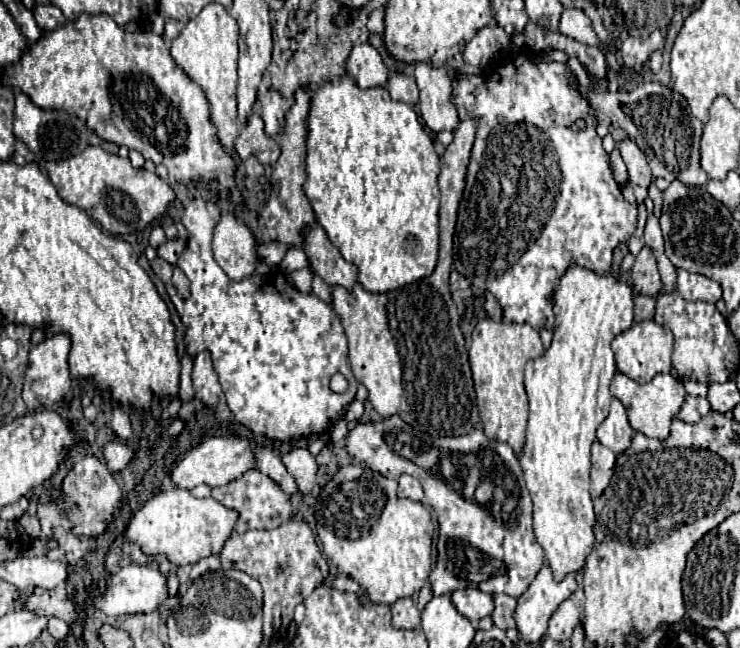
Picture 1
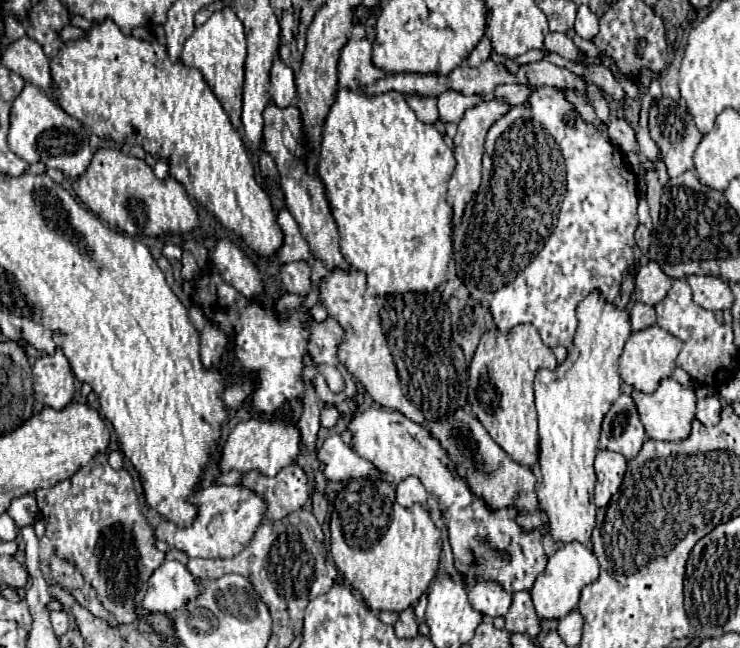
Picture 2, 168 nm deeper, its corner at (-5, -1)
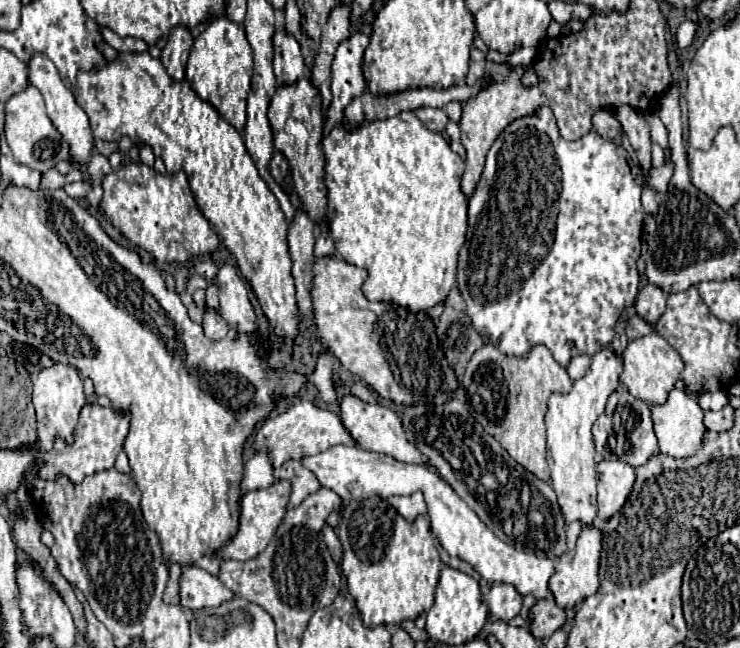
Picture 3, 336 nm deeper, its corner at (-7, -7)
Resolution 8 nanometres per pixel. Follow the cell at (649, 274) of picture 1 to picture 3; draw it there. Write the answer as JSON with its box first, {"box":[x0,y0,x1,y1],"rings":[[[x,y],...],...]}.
{"box":[634,284,668,324],"rings":[[[644,284],[638,292],[634,306],[640,318],[644,318],[648,324],[656,324],[666,310],[666,300],[668,294],[662,288],[658,288],[656,284]]]}

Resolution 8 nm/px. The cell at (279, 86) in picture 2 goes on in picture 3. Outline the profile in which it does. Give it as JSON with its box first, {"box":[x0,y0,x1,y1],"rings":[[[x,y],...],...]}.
{"box":[274,32,304,84],"rings":[[[282,32],[274,34],[274,76],[278,84],[296,84],[304,78],[304,60],[298,42]]]}

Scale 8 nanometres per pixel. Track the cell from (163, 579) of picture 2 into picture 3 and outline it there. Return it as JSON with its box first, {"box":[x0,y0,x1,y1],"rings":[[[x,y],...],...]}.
{"box":[178,564,234,610],"rings":[[[182,564],[178,594],[180,606],[188,610],[216,608],[234,596],[228,588],[222,586],[222,582],[216,576],[188,564]]]}

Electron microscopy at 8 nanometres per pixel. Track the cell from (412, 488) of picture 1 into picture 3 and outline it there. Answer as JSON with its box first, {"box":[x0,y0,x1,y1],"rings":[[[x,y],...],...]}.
{"box":[388,492,426,522],"rings":[[[414,492],[410,496],[392,496],[388,498],[388,502],[408,520],[412,522],[416,516],[420,514],[426,514],[426,502],[424,502],[424,496],[422,492]]]}

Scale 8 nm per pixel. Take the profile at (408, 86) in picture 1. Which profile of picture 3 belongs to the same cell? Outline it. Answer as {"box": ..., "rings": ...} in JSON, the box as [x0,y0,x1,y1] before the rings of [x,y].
{"box":[414,108,448,132],"rings":[[[418,108],[418,110],[414,110],[414,114],[422,120],[422,124],[426,128],[430,128],[434,132],[442,132],[446,128],[448,116],[440,108]]]}

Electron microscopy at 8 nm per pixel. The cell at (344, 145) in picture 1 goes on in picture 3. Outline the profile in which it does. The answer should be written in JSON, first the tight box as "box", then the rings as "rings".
{"box":[322,112,468,312],"rings":[[[400,112],[394,118],[386,120],[374,120],[374,122],[362,122],[354,128],[346,126],[344,122],[336,126],[324,140],[322,140],[324,156],[326,156],[326,186],[328,186],[328,220],[330,220],[330,236],[334,240],[336,252],[348,262],[358,268],[368,270],[368,280],[364,282],[362,290],[368,300],[384,300],[384,302],[394,302],[404,308],[410,308],[414,312],[434,308],[438,302],[446,300],[448,292],[452,286],[456,286],[456,264],[458,264],[458,250],[464,244],[466,238],[466,208],[468,200],[460,192],[460,178],[462,178],[462,158],[450,150],[448,142],[442,138],[442,134],[428,130],[416,116],[414,112]]]}

